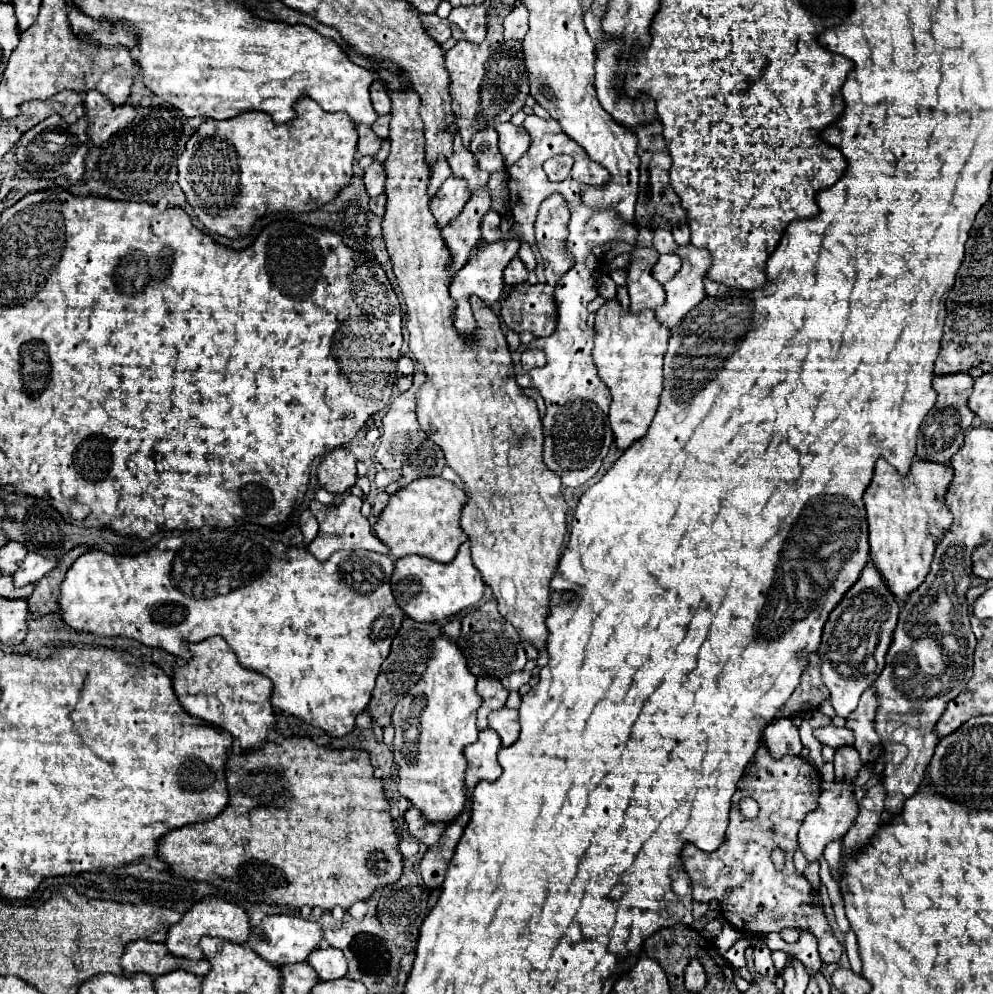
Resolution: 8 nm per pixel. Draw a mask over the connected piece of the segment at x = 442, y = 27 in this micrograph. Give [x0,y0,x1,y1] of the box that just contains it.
[419,14,451,44]

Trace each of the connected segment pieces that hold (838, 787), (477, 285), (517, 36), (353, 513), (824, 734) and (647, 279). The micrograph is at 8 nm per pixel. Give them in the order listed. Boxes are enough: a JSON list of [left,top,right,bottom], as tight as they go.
[[799,782,857,862],[451,214,519,336],[503,4,529,44],[307,494,389,560],[813,724,853,748],[627,246,665,310]]

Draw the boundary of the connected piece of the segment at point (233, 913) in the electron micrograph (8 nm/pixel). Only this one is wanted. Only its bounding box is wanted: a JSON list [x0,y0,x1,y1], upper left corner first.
[165,895,251,960]

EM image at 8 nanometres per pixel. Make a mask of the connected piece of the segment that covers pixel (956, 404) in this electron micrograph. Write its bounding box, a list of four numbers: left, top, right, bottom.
[917,374,975,464]

